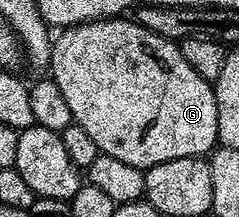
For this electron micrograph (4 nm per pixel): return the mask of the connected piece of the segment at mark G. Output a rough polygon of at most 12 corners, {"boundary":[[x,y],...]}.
{"boundary":[[120,16],[48,73],[99,153],[143,171],[218,145],[213,84]]}

